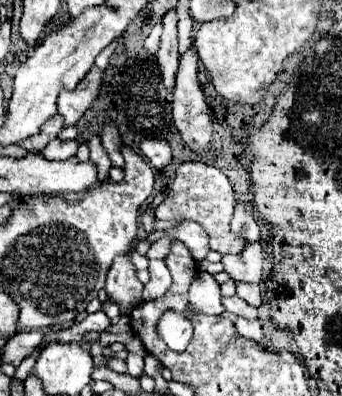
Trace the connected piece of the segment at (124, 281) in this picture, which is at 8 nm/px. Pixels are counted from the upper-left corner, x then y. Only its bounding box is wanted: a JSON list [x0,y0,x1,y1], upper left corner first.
[106,251,142,315]

